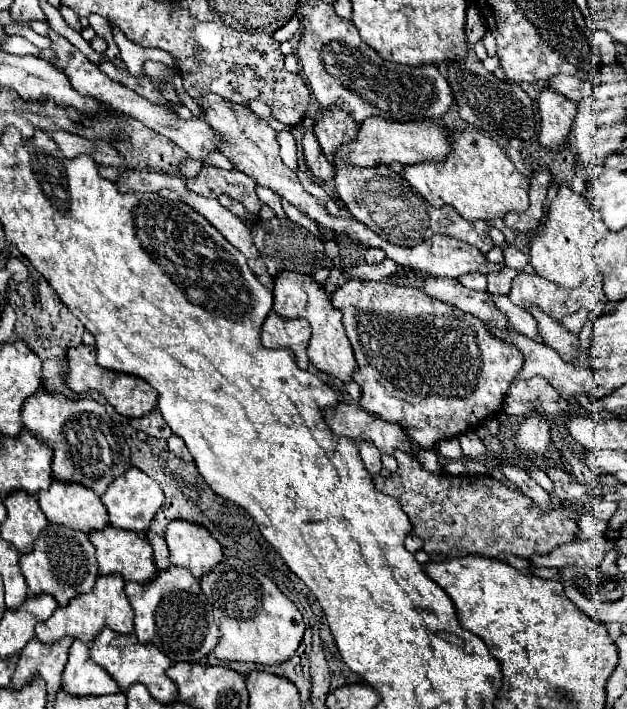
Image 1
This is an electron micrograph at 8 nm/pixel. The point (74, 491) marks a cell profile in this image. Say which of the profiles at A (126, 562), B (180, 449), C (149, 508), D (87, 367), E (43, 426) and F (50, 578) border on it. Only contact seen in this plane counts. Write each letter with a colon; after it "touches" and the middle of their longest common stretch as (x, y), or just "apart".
A: touches (99, 530)
B: apart
C: touches (105, 508)
D: apart
E: touches (78, 484)
F: touches (68, 527)

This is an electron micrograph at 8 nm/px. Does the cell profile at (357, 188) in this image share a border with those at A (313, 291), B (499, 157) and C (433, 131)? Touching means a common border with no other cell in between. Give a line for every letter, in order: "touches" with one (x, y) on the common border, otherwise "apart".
A: apart
B: touches (442, 205)
C: touches (360, 166)

